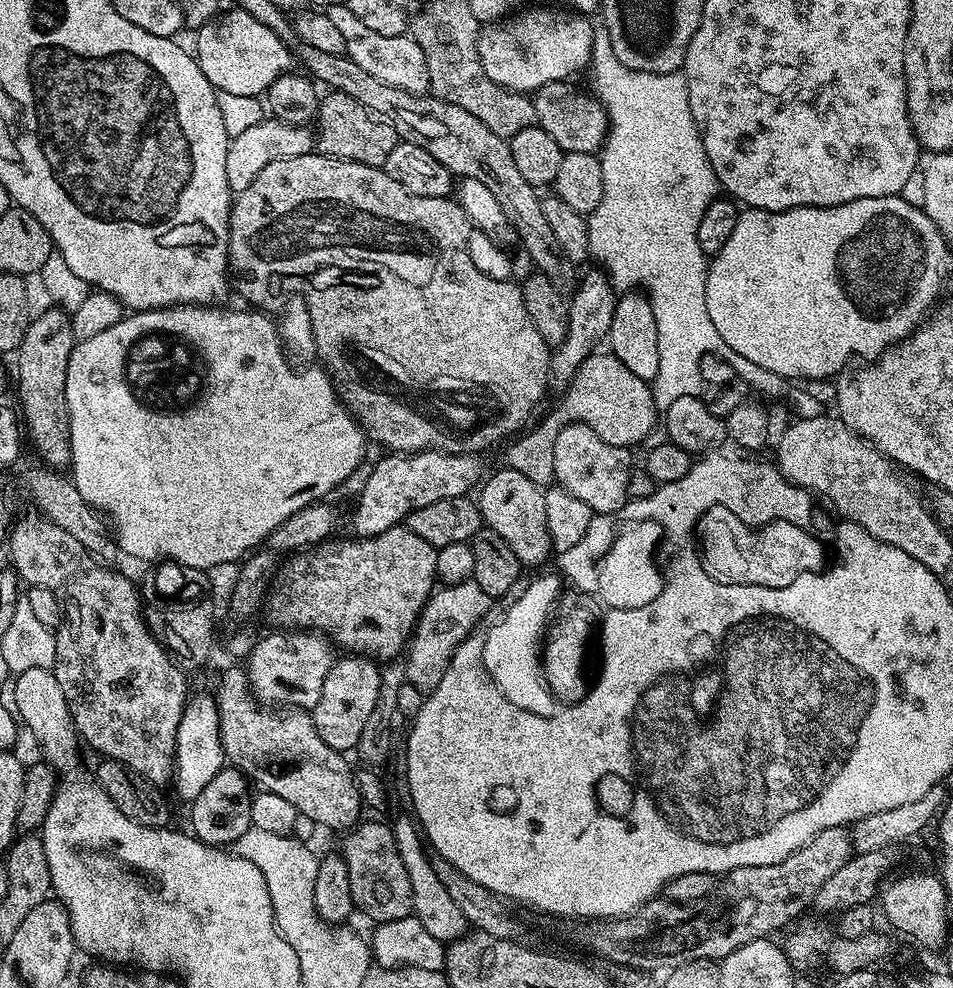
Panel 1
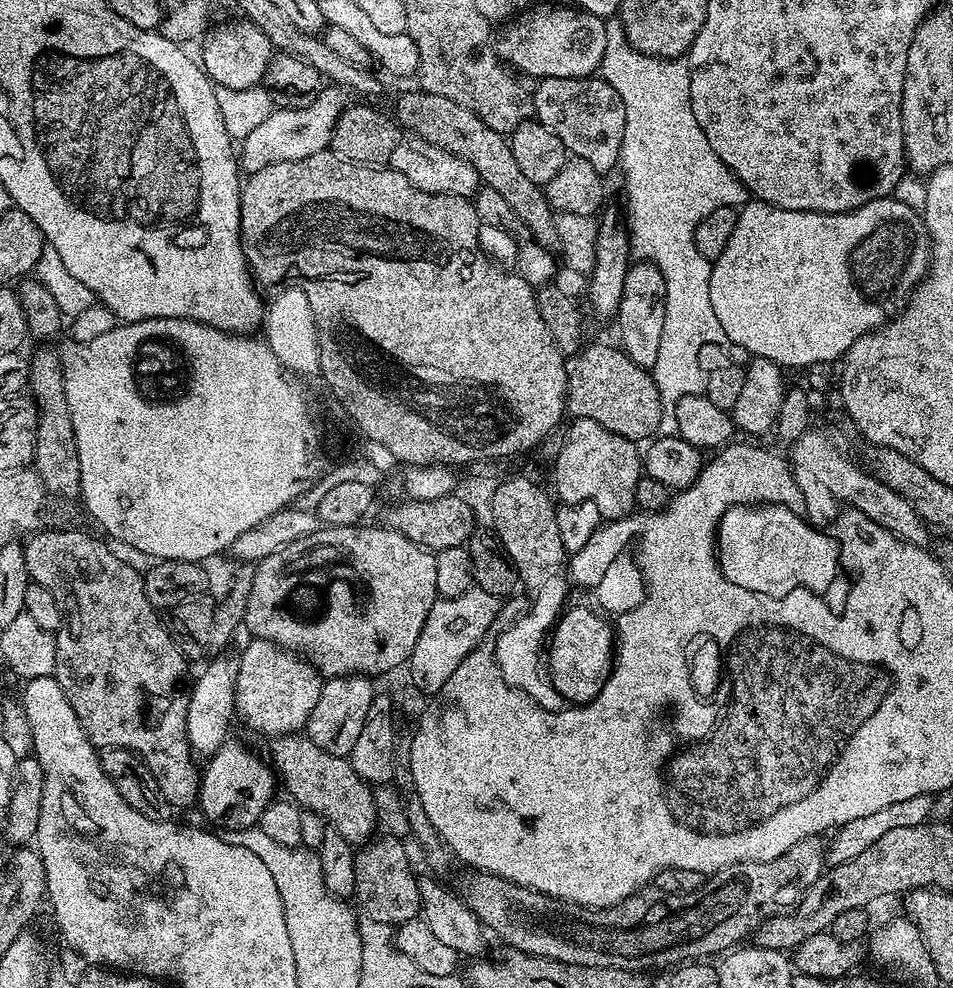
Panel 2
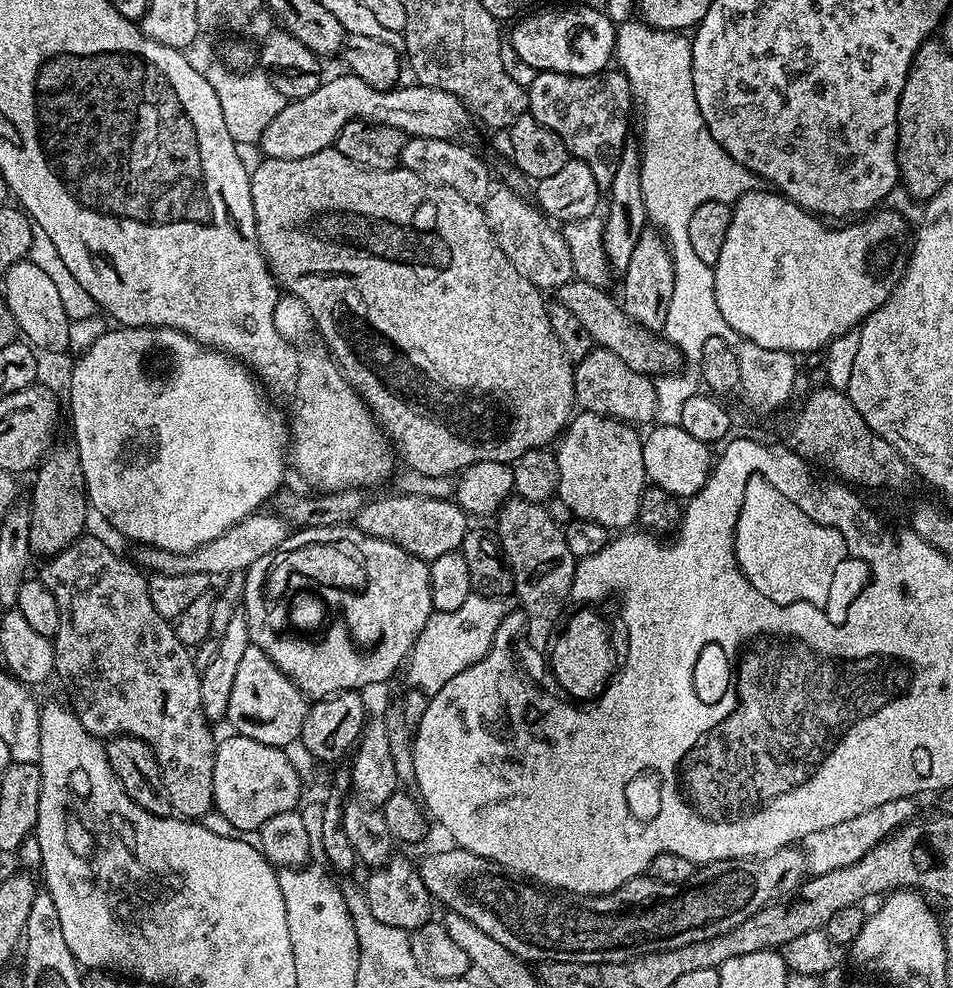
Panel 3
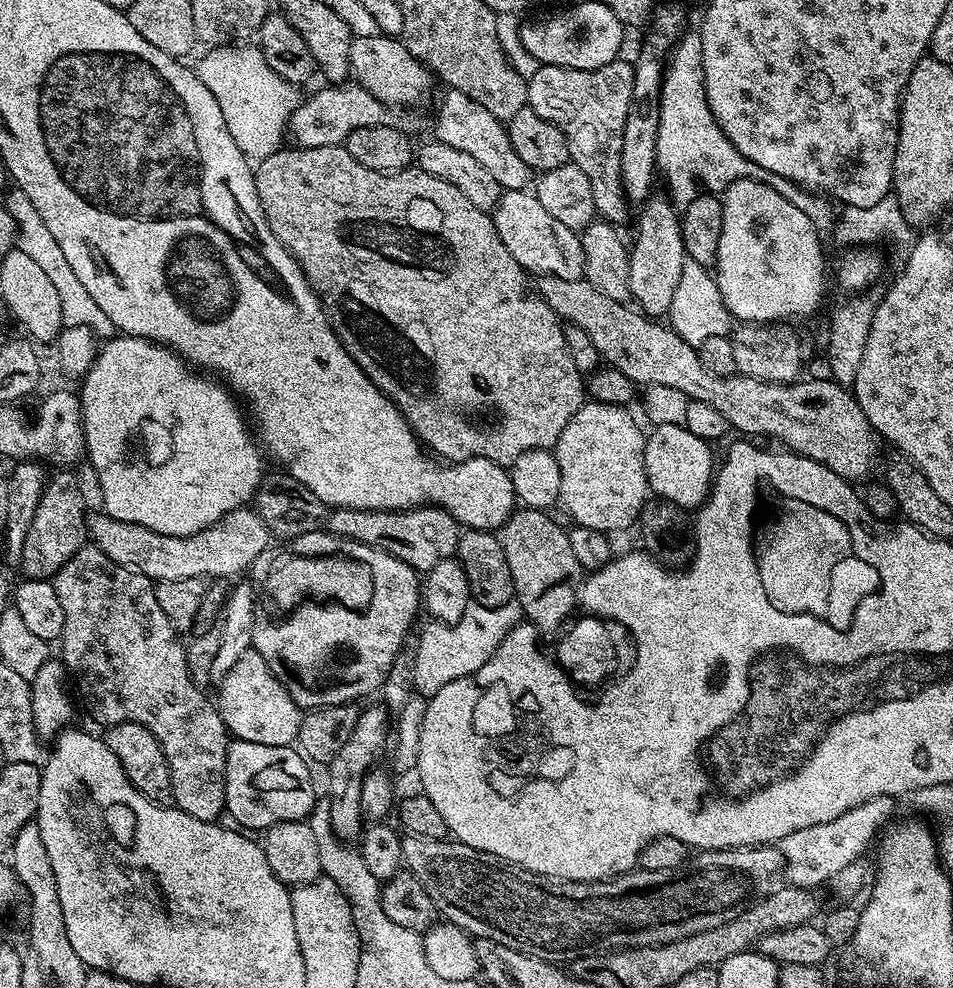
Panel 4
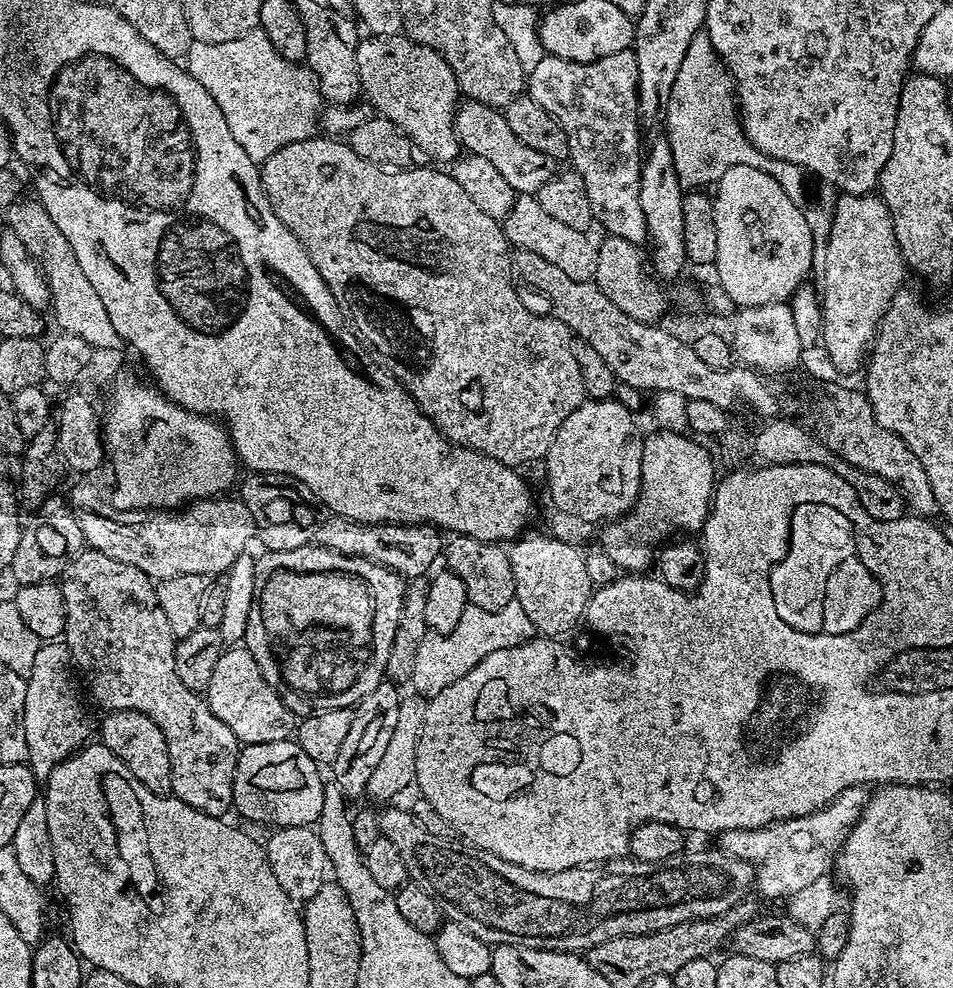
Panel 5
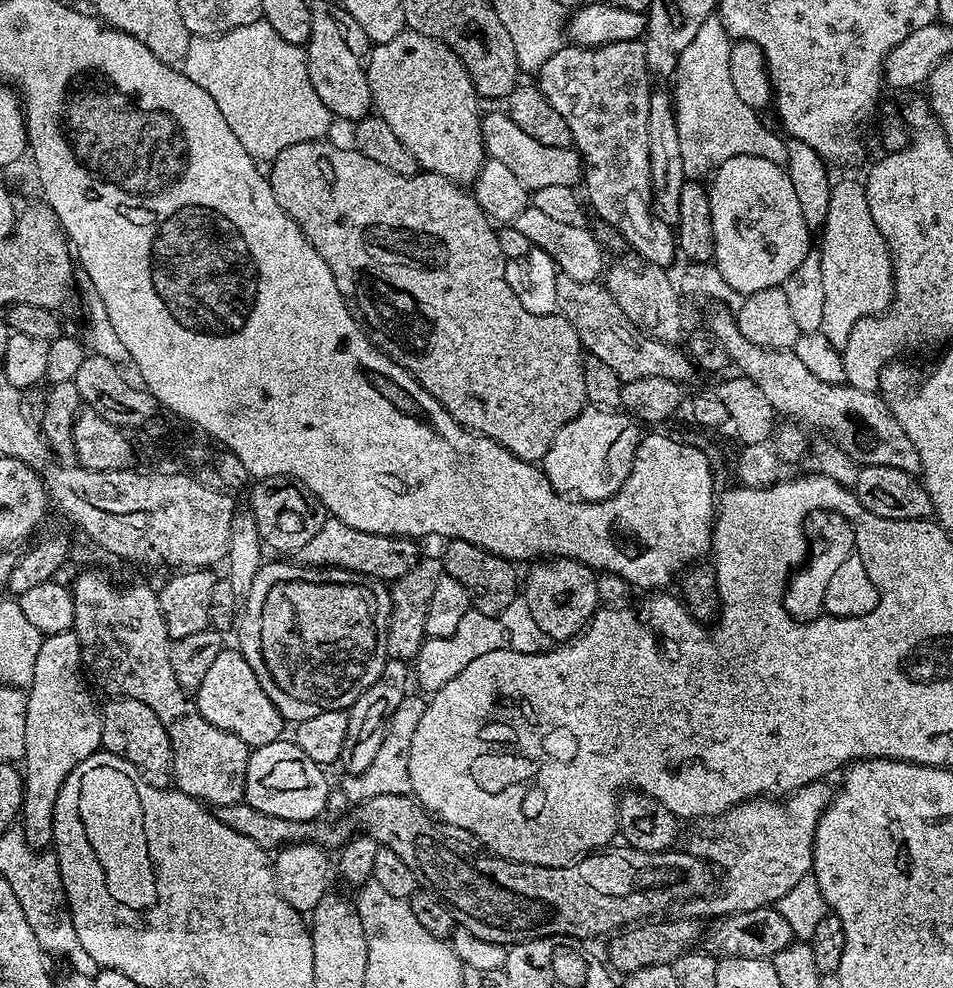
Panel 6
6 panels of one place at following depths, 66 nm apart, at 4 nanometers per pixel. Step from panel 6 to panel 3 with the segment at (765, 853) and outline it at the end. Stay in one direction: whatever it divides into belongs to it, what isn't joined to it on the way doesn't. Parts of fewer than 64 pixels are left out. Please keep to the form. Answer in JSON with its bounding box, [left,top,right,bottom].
[802,796,917,876]

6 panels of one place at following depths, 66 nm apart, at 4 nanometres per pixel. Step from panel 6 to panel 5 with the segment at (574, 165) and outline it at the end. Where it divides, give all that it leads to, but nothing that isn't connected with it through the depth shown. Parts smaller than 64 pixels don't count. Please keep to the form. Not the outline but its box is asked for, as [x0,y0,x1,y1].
[456,99,557,194]

